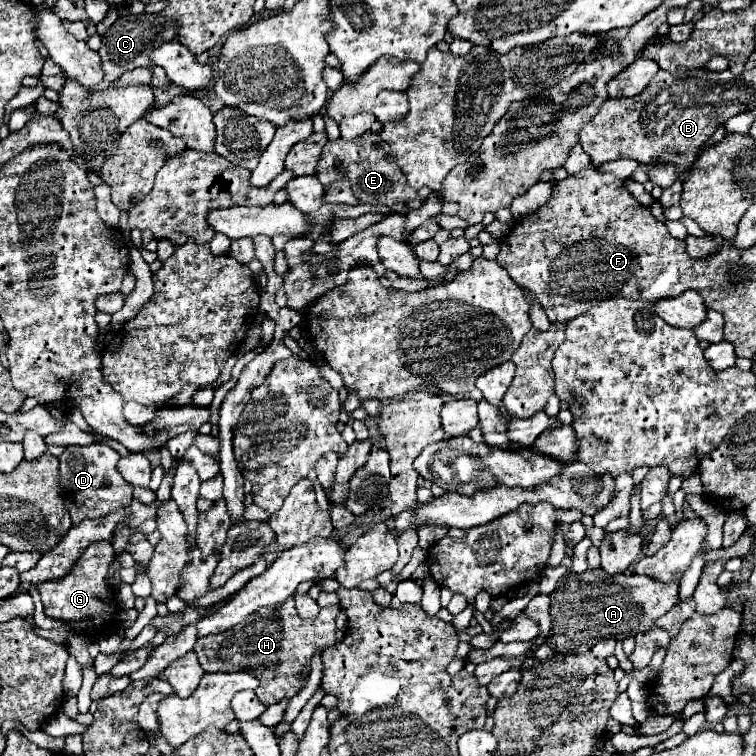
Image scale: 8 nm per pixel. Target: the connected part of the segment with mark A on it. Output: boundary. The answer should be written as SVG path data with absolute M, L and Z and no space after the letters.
M587 570L583 574L577 572L567 572L555 592L551 594L551 634L547 636L547 644L561 654L585 654L593 648L595 640L601 638L615 638L615 640L625 640L627 636L635 636L641 632L649 632L657 618L667 614L675 604L679 602L679 576L675 576L671 582L659 582L649 576L639 576L639 574L613 574L609 576L605 570Z

